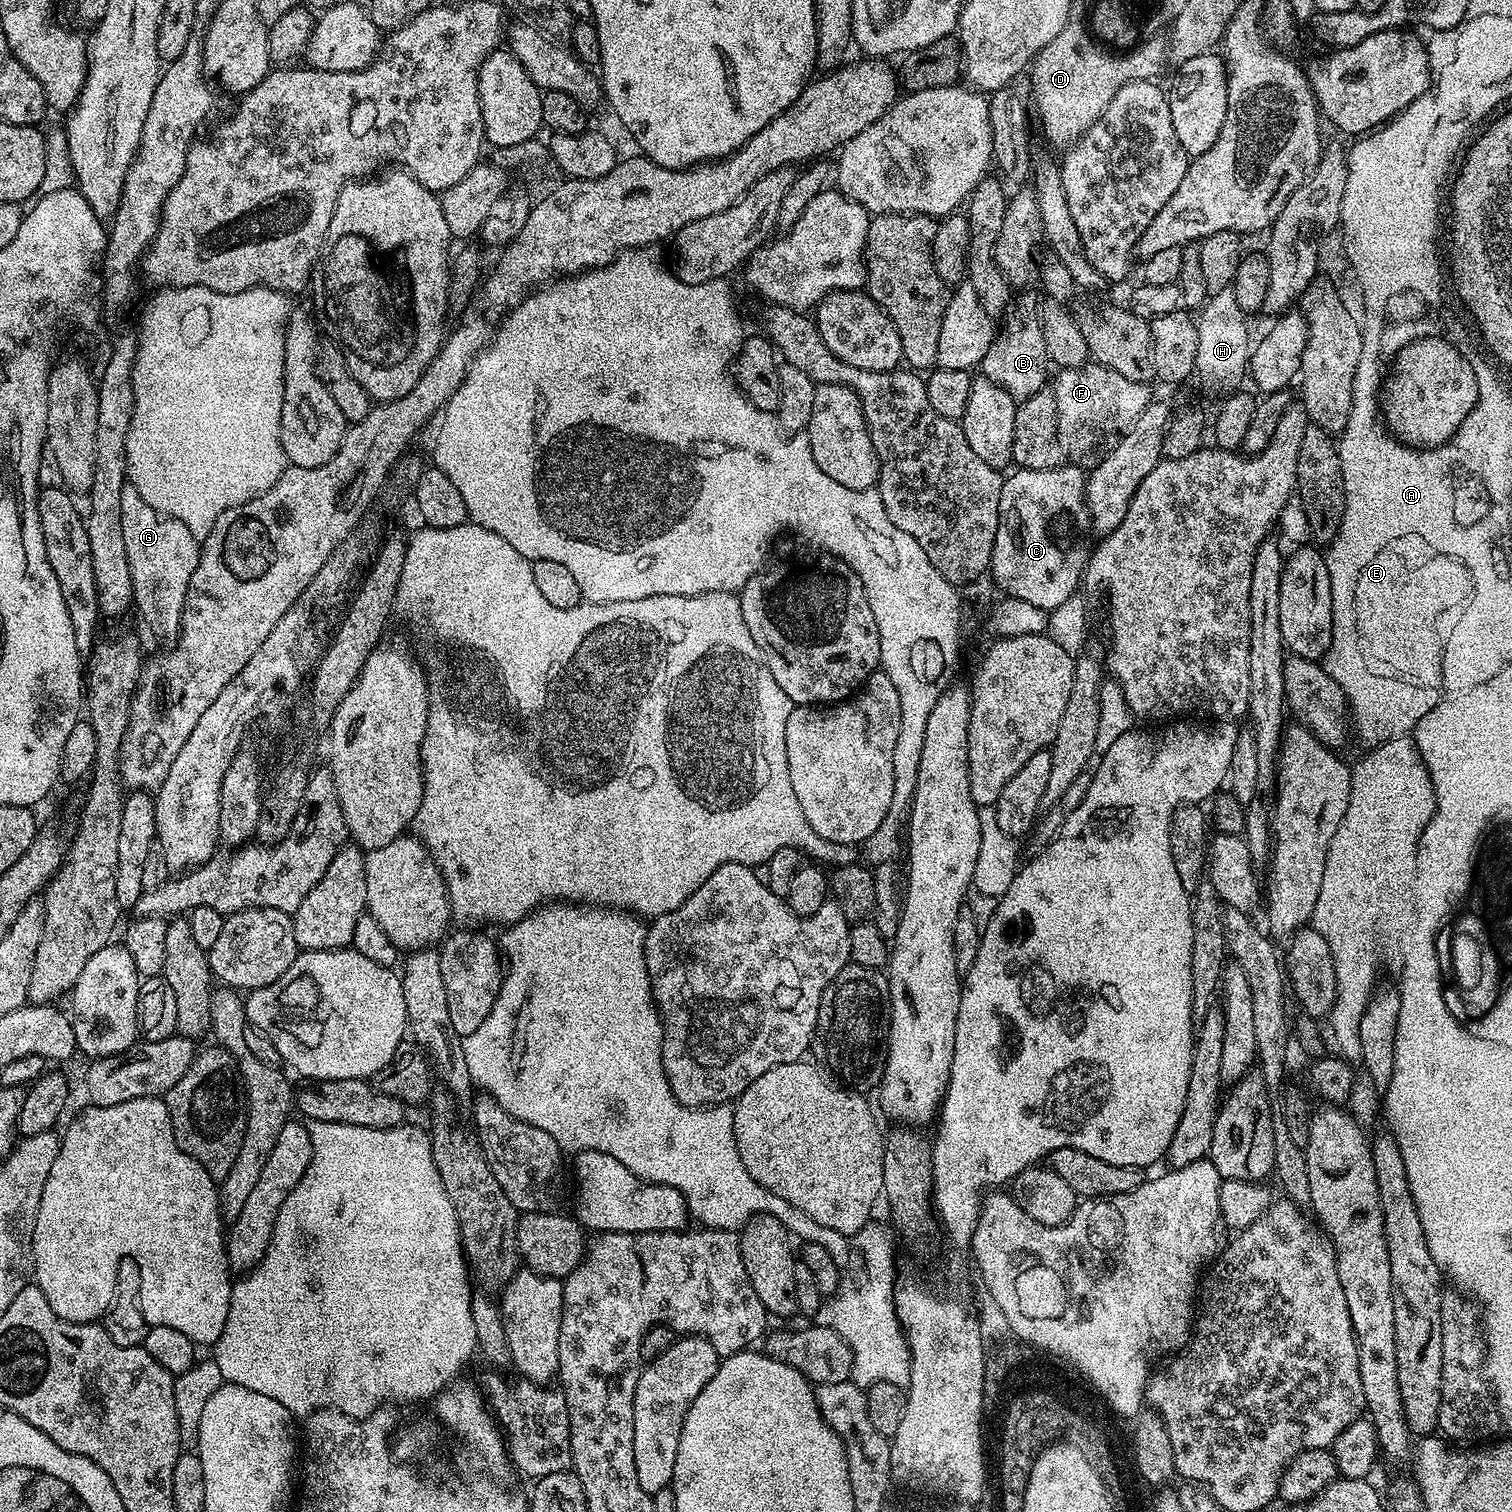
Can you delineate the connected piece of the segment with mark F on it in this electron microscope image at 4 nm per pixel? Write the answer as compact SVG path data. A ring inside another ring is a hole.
M1088 362L1079 368L1059 369L1055 373L1051 390L1058 402L1060 445L1064 447L1067 459L1080 466L1091 465L1107 456L1114 446L1118 446L1118 442L1130 430L1130 426L1134 426L1134 422L1138 422L1138 414L1142 414L1142 410L1146 410L1146 406L1150 403L1148 384L1130 382L1130 378L1122 378L1122 374L1118 374L1118 370L1110 370L1095 362Z

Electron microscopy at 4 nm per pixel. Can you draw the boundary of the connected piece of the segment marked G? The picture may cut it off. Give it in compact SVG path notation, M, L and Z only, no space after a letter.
M130 483L122 490L122 539L126 542L126 562L130 562L130 578L132 579L132 602L135 611L140 611L144 624L160 640L175 641L180 634L182 610L186 602L186 590L190 586L190 578L194 578L194 570L198 566L201 541L190 534L190 530L178 518L170 518L154 506L142 499L142 494L134 490Z

